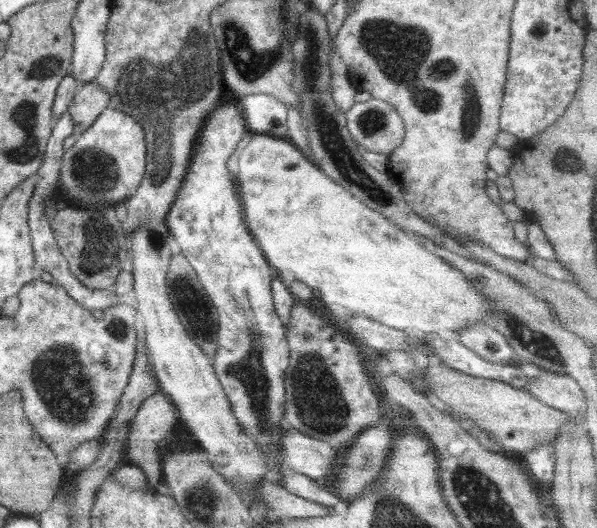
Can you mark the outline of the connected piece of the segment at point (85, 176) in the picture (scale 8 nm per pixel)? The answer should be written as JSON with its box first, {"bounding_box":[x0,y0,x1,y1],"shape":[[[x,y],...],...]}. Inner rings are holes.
{"bounding_box":[59,108,147,205],"shape":[[[111,108],[104,109],[100,116],[88,127],[80,139],[76,140],[70,149],[63,154],[62,166],[59,170],[59,184],[62,184],[64,195],[68,199],[76,199],[72,203],[76,205],[102,205],[106,203],[118,203],[124,201],[129,196],[131,189],[139,187],[145,174],[147,145],[144,130],[140,123],[128,113],[122,113],[119,110]]]}

